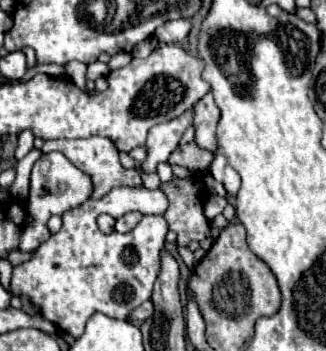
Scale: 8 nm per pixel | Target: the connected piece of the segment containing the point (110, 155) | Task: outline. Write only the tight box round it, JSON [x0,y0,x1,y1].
[42,136,142,198]

